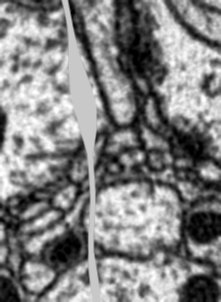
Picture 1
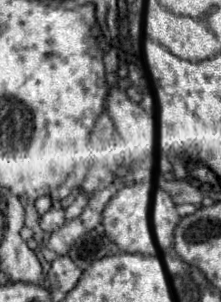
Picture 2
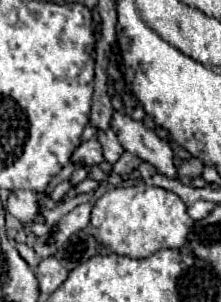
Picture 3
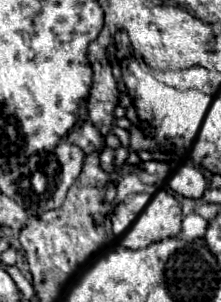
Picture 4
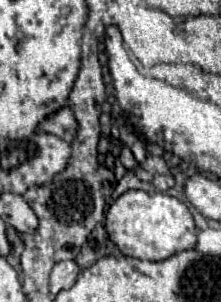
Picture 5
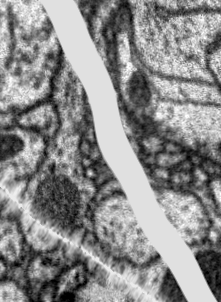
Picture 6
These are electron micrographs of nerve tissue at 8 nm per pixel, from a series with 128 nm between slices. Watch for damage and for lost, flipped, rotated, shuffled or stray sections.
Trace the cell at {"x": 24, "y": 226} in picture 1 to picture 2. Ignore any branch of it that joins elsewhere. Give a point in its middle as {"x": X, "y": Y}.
{"x": 74, "y": 211}

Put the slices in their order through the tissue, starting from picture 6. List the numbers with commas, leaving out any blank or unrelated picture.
6, 5, 4, 3, 2, 1

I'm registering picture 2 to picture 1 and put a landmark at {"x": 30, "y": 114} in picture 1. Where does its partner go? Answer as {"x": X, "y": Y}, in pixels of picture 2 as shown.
{"x": 54, "y": 111}

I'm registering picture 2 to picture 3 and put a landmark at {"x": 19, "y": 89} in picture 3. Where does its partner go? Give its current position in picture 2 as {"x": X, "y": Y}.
{"x": 25, "y": 88}

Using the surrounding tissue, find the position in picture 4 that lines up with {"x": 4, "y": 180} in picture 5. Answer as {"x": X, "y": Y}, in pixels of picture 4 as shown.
{"x": 17, "y": 190}

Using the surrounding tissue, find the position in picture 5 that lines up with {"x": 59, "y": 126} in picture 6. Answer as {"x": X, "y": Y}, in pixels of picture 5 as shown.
{"x": 74, "y": 125}

